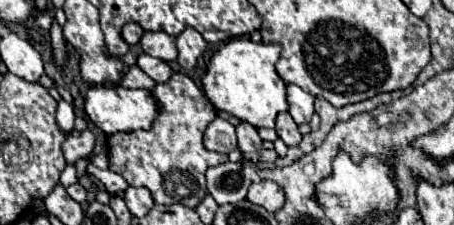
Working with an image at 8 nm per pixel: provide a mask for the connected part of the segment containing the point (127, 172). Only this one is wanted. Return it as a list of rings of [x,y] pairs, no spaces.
[[[175,73],[169,81],[155,85],[151,93],[157,99],[159,113],[149,131],[137,129],[105,135],[109,169],[119,173],[133,187],[147,187],[155,203],[197,207],[207,195],[207,167],[227,161],[227,155],[207,151],[203,145],[203,131],[217,117],[217,111],[203,91],[183,73]]]

